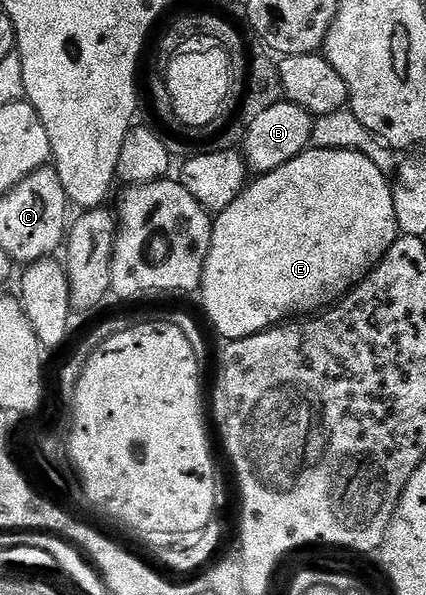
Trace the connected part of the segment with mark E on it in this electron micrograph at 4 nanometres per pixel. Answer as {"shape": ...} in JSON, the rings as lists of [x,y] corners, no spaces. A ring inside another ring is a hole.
{"shape":[[[308,147],[301,155],[289,159],[285,167],[277,167],[277,171],[256,176],[244,188],[243,193],[225,211],[221,211],[214,218],[211,226],[211,246],[203,272],[203,309],[211,320],[211,325],[227,341],[236,341],[249,335],[257,335],[261,331],[284,324],[296,315],[307,315],[312,311],[323,311],[334,306],[336,302],[347,296],[356,285],[361,284],[368,277],[375,266],[383,260],[383,256],[393,247],[393,243],[401,236],[397,215],[393,207],[393,188],[389,177],[382,174],[365,154],[355,150],[323,150]]]}

